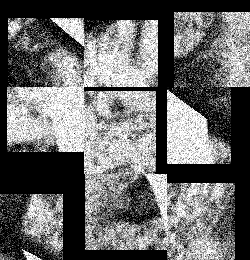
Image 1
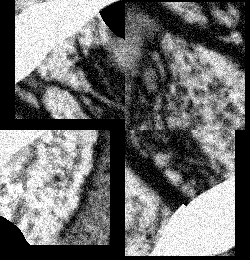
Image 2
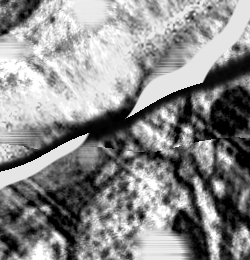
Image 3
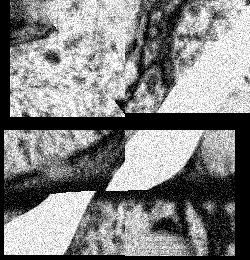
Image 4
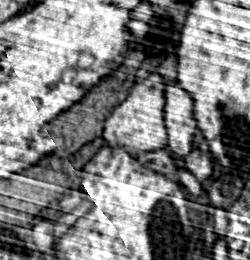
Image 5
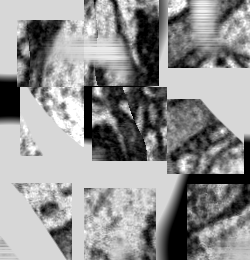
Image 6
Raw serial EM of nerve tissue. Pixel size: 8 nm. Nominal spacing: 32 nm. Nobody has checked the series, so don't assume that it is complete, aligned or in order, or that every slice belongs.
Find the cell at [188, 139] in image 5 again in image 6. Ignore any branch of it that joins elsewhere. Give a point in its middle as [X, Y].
[104, 21]

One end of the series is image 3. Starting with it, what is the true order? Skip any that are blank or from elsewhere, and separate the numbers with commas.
3, 4, 1, 2, 6, 5

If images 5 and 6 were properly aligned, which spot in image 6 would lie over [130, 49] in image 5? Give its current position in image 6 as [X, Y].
[143, 254]

